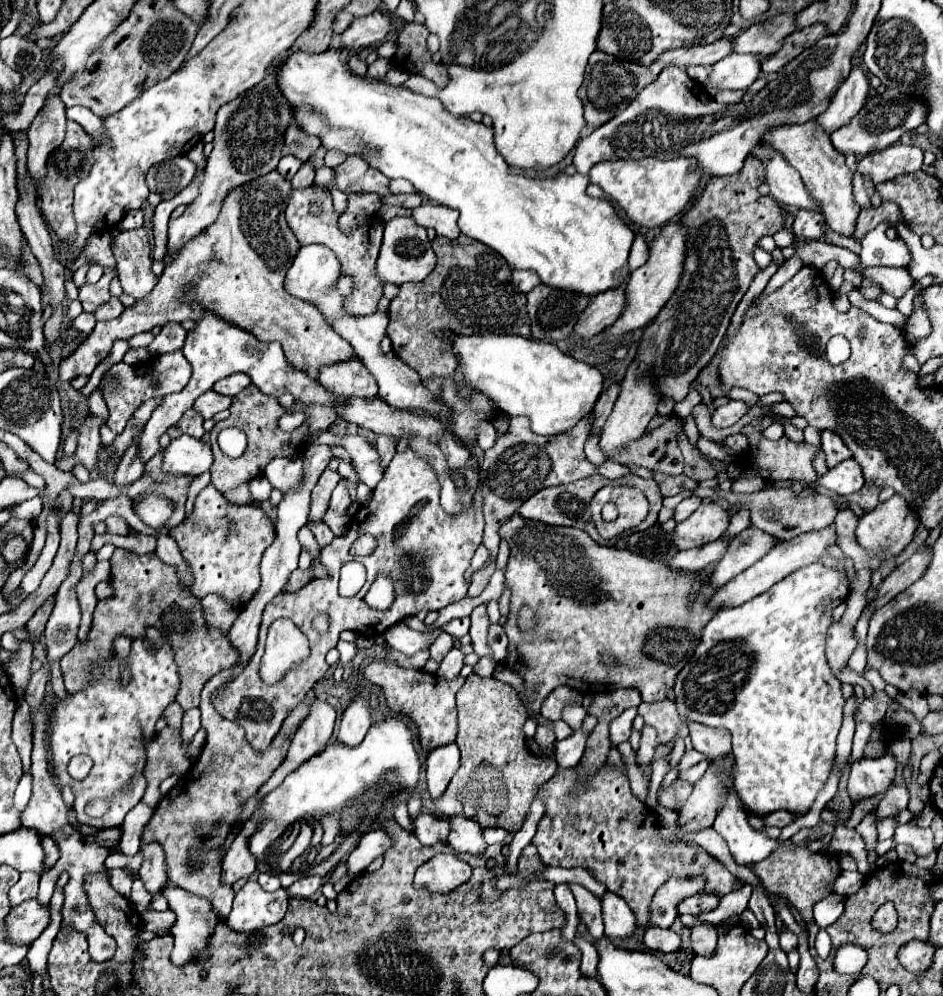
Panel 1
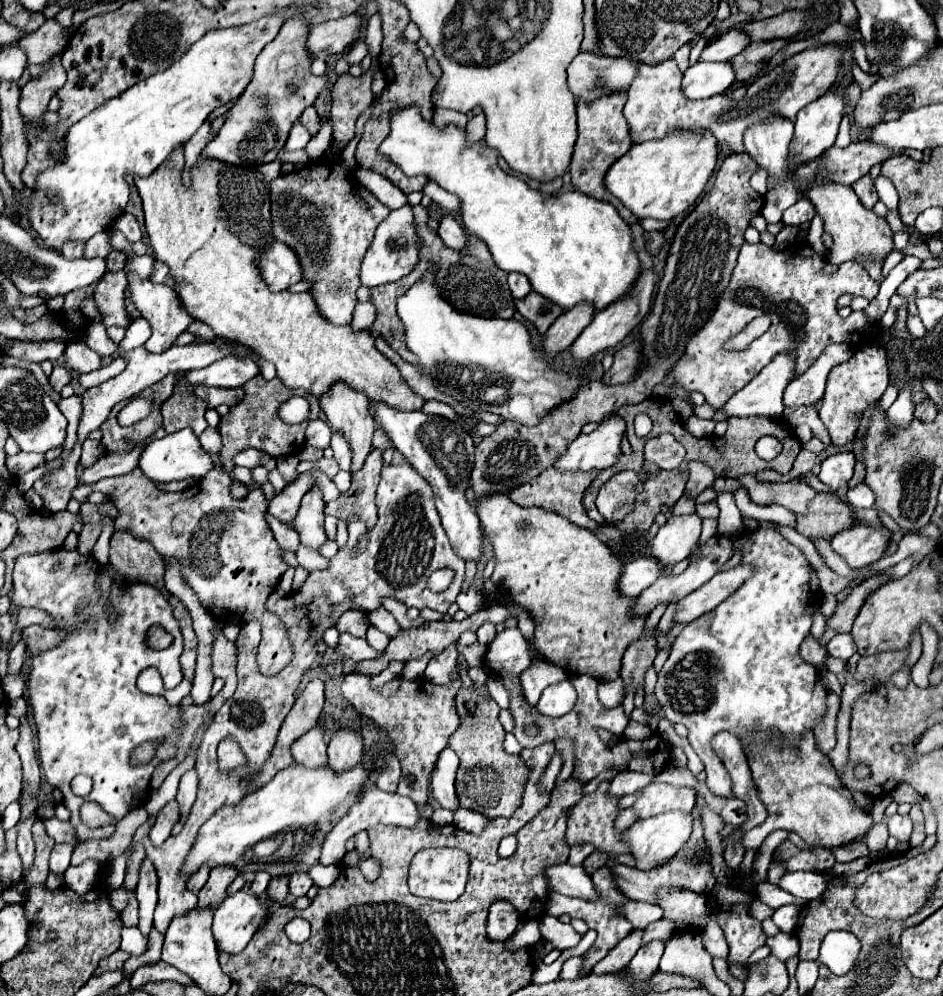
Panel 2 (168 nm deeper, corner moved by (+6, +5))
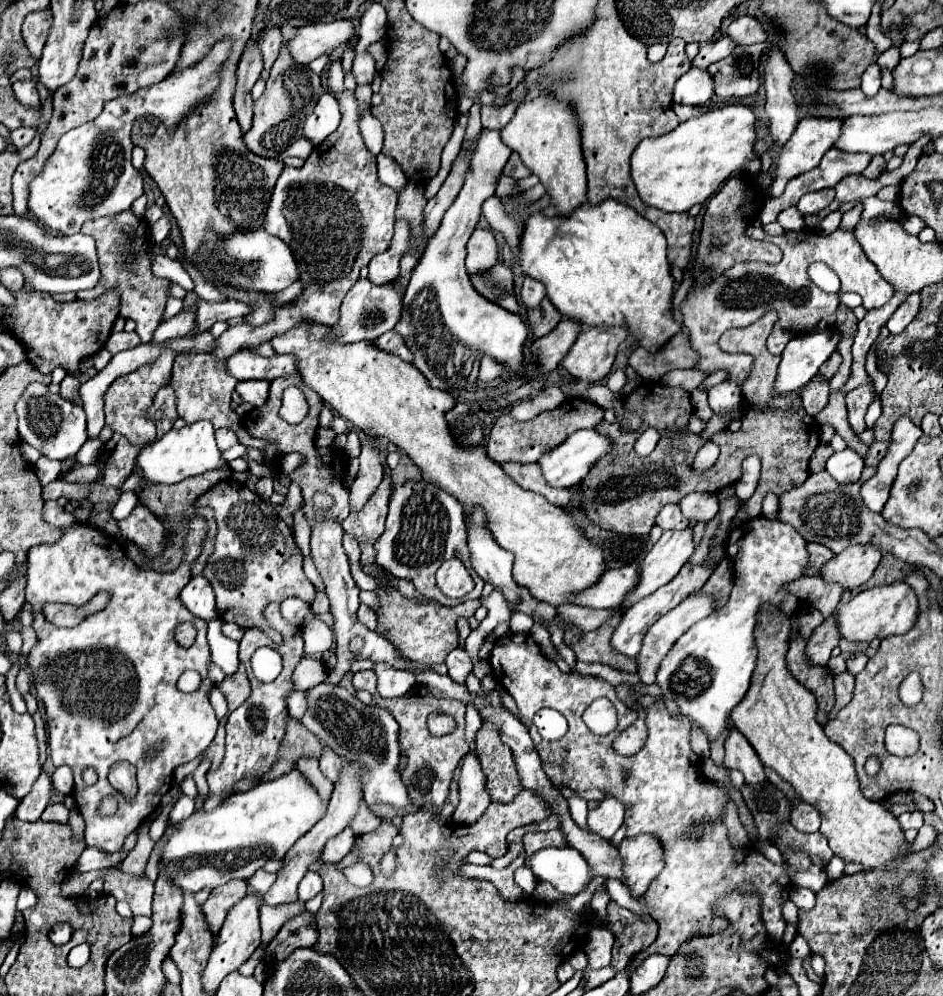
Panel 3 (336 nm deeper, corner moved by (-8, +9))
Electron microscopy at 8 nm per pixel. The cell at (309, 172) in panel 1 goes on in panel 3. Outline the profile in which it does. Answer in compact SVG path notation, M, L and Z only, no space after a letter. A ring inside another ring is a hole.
M336 59L336 61L330 65L328 85L330 85L334 91L342 91L342 89L344 89L344 71L342 71L340 59Z

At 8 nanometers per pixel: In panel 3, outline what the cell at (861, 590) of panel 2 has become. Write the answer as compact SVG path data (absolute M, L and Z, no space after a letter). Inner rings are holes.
M828 617L818 629L814 629L812 637L806 645L806 657L812 665L826 665L830 659L830 651L838 645L840 633L834 631L834 617Z

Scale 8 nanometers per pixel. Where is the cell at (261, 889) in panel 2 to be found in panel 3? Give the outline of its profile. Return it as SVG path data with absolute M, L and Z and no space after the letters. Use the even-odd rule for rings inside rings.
M258 869L252 877L248 877L248 879L246 879L248 887L250 887L252 891L256 891L258 895L266 893L274 881L276 881L276 877L274 877L274 875L270 875L270 873L266 873L264 869Z

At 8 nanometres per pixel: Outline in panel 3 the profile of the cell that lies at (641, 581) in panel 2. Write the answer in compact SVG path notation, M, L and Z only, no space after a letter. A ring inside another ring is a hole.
M638 565L608 569L592 587L568 595L568 601L590 609L616 609L618 601L634 589L634 573L638 573Z

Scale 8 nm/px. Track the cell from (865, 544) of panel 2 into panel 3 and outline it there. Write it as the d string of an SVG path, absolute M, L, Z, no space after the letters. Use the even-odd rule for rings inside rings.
M850 545L834 559L824 563L818 577L824 583L838 583L844 591L852 591L872 577L880 557L882 553L878 547Z

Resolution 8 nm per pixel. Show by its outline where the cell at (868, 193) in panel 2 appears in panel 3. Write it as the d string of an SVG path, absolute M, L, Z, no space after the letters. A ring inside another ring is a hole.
M876 155L872 161L870 161L870 165L864 169L864 177L868 177L868 179L876 179L882 171L886 169L886 161L884 161L884 157L882 155Z

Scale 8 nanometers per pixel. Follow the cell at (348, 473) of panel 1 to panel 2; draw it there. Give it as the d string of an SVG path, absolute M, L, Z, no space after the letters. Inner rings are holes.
M316 419L316 421L308 423L308 429L306 429L306 443L308 445L318 447L318 449L326 449L326 447L330 447L330 437L332 437L332 429L328 427L326 421Z

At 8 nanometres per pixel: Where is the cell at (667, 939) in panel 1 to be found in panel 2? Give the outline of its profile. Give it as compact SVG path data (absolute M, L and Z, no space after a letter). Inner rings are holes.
M660 939L650 941L648 945L640 947L638 953L632 957L628 971L638 979L650 977L658 969L658 961L660 961L662 953L664 953L664 941L660 941Z

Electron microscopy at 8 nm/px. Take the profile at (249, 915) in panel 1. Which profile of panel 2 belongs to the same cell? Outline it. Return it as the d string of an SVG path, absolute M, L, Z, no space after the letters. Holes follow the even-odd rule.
M244 889L226 897L216 909L212 925L218 949L240 953L268 917L268 905L270 903L246 893Z

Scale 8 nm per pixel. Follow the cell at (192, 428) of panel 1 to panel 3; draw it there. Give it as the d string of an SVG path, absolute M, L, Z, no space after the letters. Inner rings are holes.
M176 355L174 359L174 369L172 369L172 389L176 393L176 407L178 407L178 415L186 421L186 423L196 423L200 419L206 419L214 425L214 429L232 429L238 437L238 441L246 447L258 447L258 449L266 449L266 461L270 463L278 463L280 455L274 453L272 445L266 445L266 441L262 439L254 439L242 425L240 415L232 409L230 405L230 397L234 393L238 379L232 377L226 371L226 359L216 359L214 355Z

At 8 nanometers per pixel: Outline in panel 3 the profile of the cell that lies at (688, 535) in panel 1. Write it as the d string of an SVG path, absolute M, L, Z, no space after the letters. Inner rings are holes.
M686 527L682 531L664 531L652 551L640 561L638 585L628 593L622 601L622 607L628 609L646 595L654 593L658 587L666 585L668 581L678 575L682 565L694 553L692 529Z

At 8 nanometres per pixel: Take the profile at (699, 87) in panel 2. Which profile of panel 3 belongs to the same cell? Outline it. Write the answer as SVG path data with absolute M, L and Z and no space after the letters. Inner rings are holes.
M690 69L684 73L672 91L672 103L676 105L704 105L714 95L714 81L710 81L710 75L702 69Z

